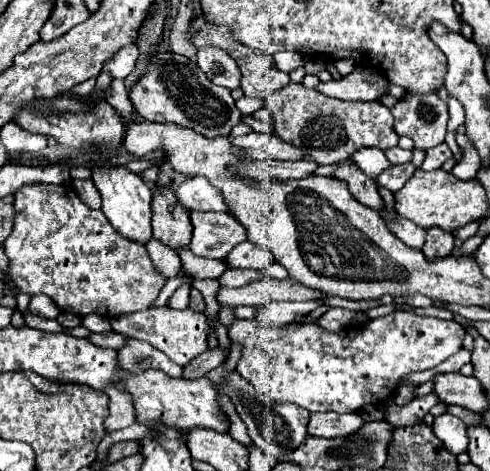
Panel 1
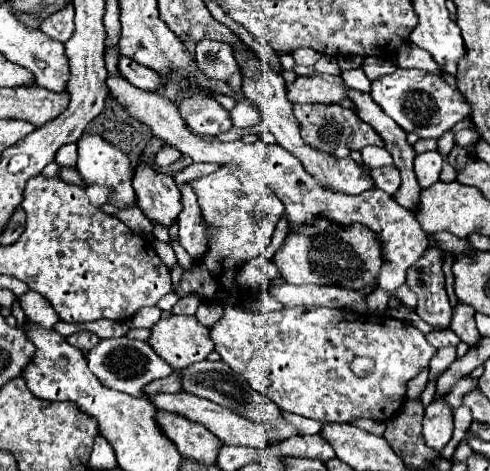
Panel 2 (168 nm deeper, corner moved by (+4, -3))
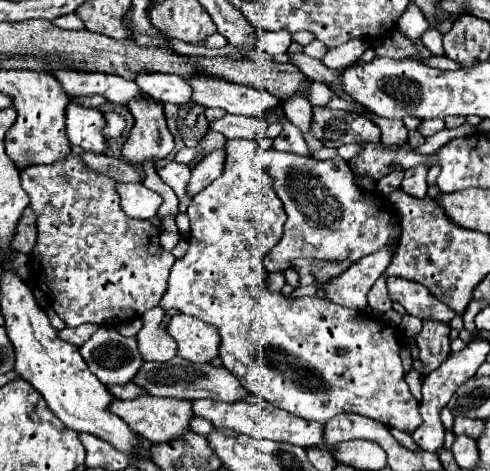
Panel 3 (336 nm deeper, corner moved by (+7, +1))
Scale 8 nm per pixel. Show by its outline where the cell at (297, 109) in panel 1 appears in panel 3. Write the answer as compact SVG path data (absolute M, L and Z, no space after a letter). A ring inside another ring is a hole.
M312 107L312 123L310 133L324 143L324 147L340 147L346 143L378 143L380 141L380 127L364 115L356 115L352 111L336 111L328 107Z

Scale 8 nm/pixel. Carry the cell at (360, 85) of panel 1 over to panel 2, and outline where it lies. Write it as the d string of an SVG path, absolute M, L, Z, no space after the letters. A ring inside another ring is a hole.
M311 73L287 85L287 99L291 103L337 103L347 97L343 85L341 77Z

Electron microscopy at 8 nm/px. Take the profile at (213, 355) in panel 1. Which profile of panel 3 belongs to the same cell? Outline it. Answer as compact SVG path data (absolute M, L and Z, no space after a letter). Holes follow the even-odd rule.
M126 383L126 385L116 385L116 387L108 387L116 397L120 397L120 399L136 399L136 397L140 397L140 395L144 395L146 391L140 387L140 385L136 385L136 383Z

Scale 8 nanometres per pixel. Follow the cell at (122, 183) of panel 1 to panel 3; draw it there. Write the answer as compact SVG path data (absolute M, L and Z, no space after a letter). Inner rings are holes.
M74 101L66 107L66 135L72 145L82 147L88 153L106 155L110 151L104 135L106 119L98 109L84 109Z

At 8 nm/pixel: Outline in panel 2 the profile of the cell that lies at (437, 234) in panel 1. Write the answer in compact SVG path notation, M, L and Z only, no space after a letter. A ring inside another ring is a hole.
M439 249L423 253L407 271L407 285L417 295L417 315L435 329L449 329L453 309L445 291L443 257Z

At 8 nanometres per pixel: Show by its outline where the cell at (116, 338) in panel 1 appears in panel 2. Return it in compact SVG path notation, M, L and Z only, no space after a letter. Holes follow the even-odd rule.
M77 331L77 333L69 335L67 341L69 341L69 345L73 345L73 347L77 347L77 349L81 349L81 351L87 353L87 351L93 349L101 339L99 339L95 333L91 333L91 331Z

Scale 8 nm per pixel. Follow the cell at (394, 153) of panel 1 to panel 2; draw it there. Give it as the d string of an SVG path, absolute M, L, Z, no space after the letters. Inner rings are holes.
M363 147L361 149L361 161L367 169L383 167L383 165L393 165L393 157L385 147Z

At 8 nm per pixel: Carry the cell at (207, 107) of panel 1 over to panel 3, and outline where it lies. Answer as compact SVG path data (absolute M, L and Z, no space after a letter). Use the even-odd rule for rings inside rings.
M224 115L210 121L210 129L222 133L226 139L260 139L266 125L266 119L246 115Z

